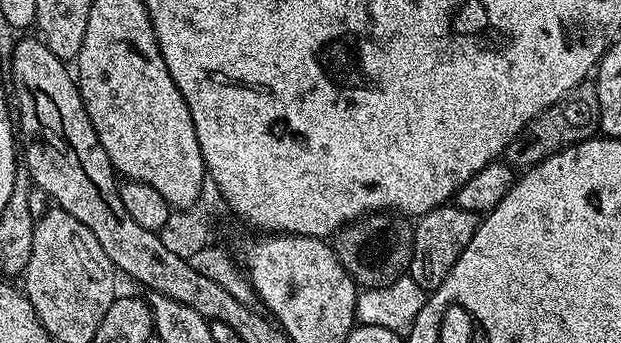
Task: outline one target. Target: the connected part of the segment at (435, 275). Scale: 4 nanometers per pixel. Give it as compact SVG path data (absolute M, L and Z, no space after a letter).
M452 203L443 204L440 208L432 208L430 212L426 212L416 221L413 230L413 253L409 259L407 275L414 279L416 285L421 286L426 294L443 286L443 278L451 274L451 266L459 262L459 254L467 250L467 242L471 242L478 223L478 213L463 210Z

